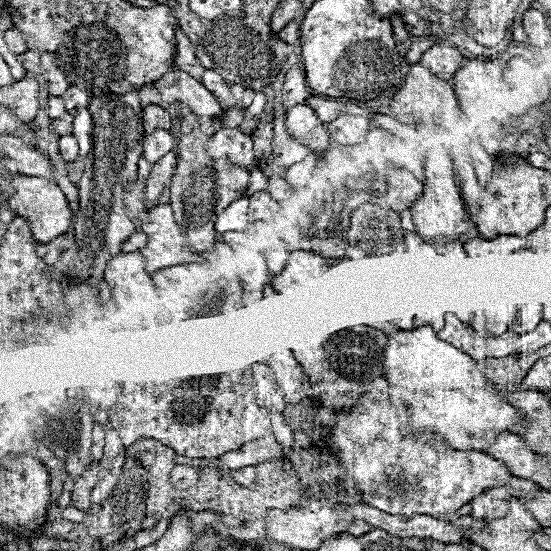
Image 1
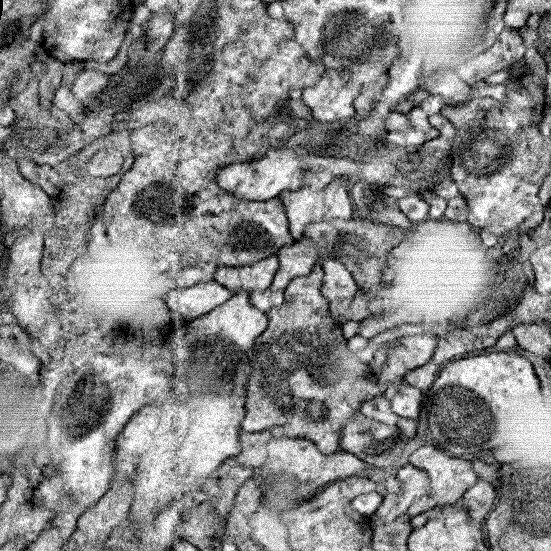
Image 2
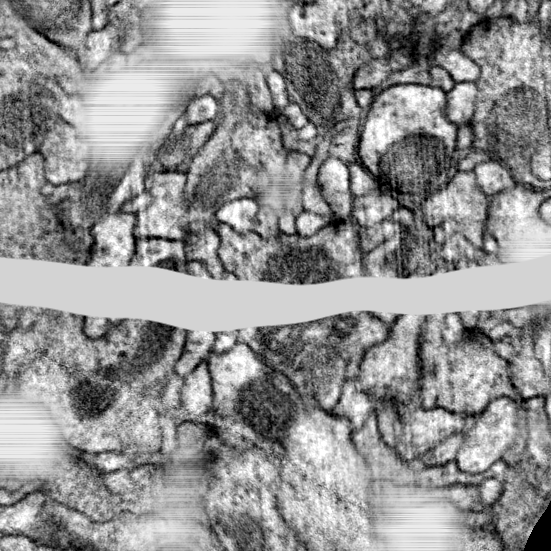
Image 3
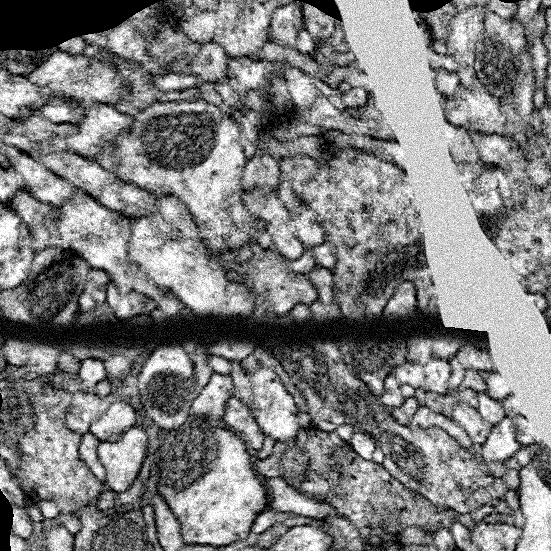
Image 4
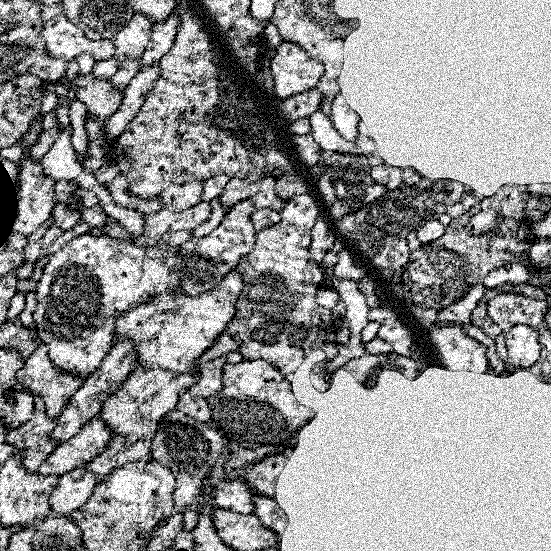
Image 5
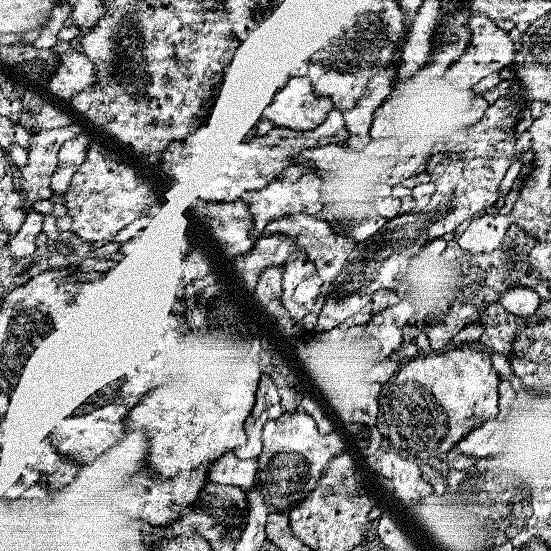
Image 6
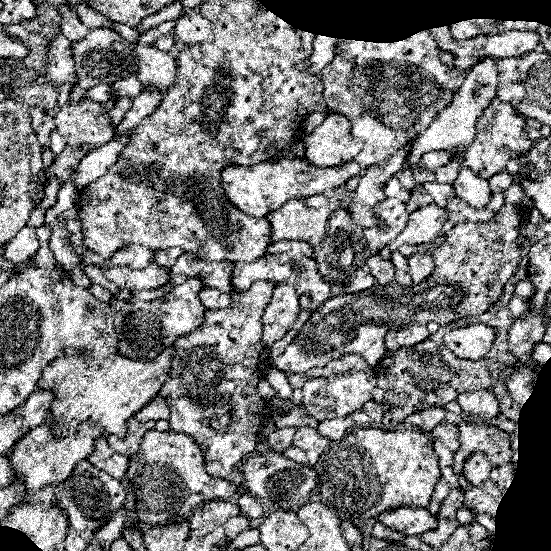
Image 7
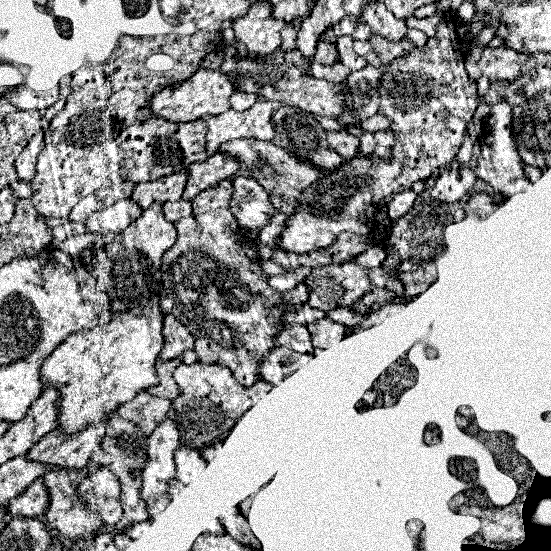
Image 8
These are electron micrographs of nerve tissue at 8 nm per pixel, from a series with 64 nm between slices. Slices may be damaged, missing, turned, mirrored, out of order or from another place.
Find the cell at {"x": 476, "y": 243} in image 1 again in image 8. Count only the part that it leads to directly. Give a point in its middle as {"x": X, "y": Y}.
{"x": 193, "y": 470}

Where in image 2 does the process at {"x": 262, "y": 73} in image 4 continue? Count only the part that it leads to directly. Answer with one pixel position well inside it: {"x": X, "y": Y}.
{"x": 23, "y": 206}

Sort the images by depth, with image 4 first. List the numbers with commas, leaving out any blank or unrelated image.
4, 5, 7, 6, 8, 2, 3, 1

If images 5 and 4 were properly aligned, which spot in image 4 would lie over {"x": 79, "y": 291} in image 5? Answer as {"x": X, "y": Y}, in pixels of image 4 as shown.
{"x": 186, "y": 144}

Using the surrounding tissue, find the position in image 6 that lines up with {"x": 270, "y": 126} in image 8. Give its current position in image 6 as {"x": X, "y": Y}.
{"x": 320, "y": 203}

